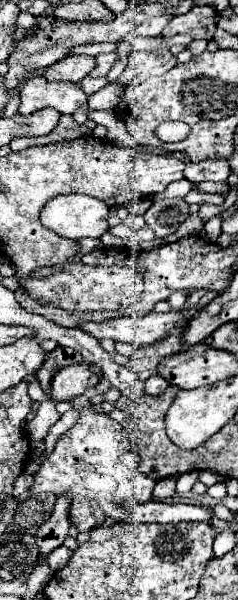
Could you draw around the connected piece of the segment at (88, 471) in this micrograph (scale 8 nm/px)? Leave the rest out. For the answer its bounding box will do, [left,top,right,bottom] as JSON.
[29,394,211,532]

